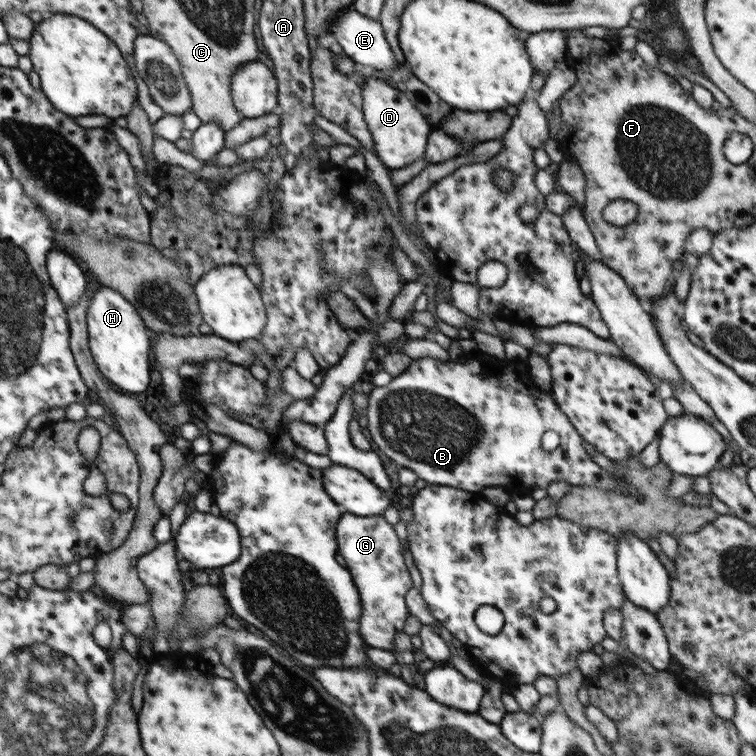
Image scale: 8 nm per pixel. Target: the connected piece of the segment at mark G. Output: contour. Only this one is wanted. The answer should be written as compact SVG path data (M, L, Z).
M343 511L336 525L336 536L337 552L346 561L362 599L359 624L362 638L366 645L392 651L394 639L404 630L409 615L405 596L412 587L398 535L383 515L361 517Z

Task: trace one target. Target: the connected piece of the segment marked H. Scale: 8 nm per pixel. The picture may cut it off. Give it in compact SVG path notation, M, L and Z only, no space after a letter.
M96 285L86 316L89 333L88 348L92 360L103 375L125 394L141 393L150 386L151 340L142 318L126 298L113 289Z

